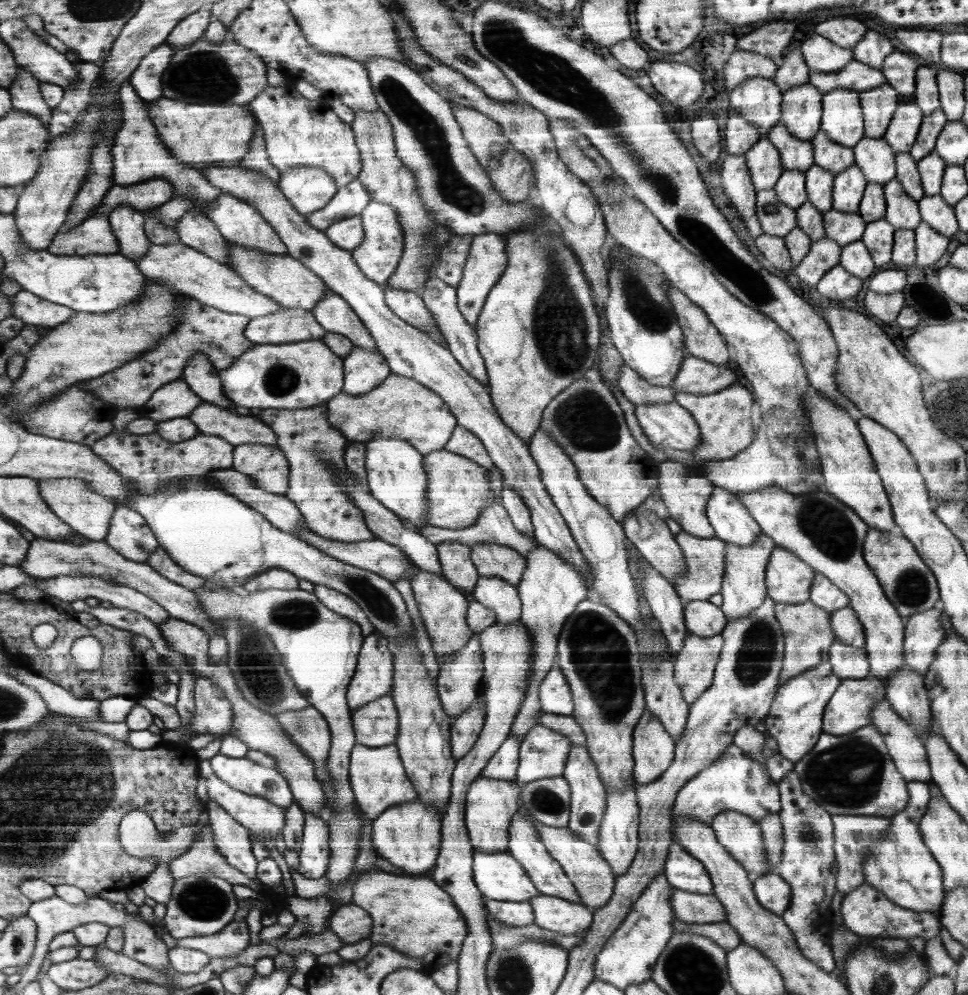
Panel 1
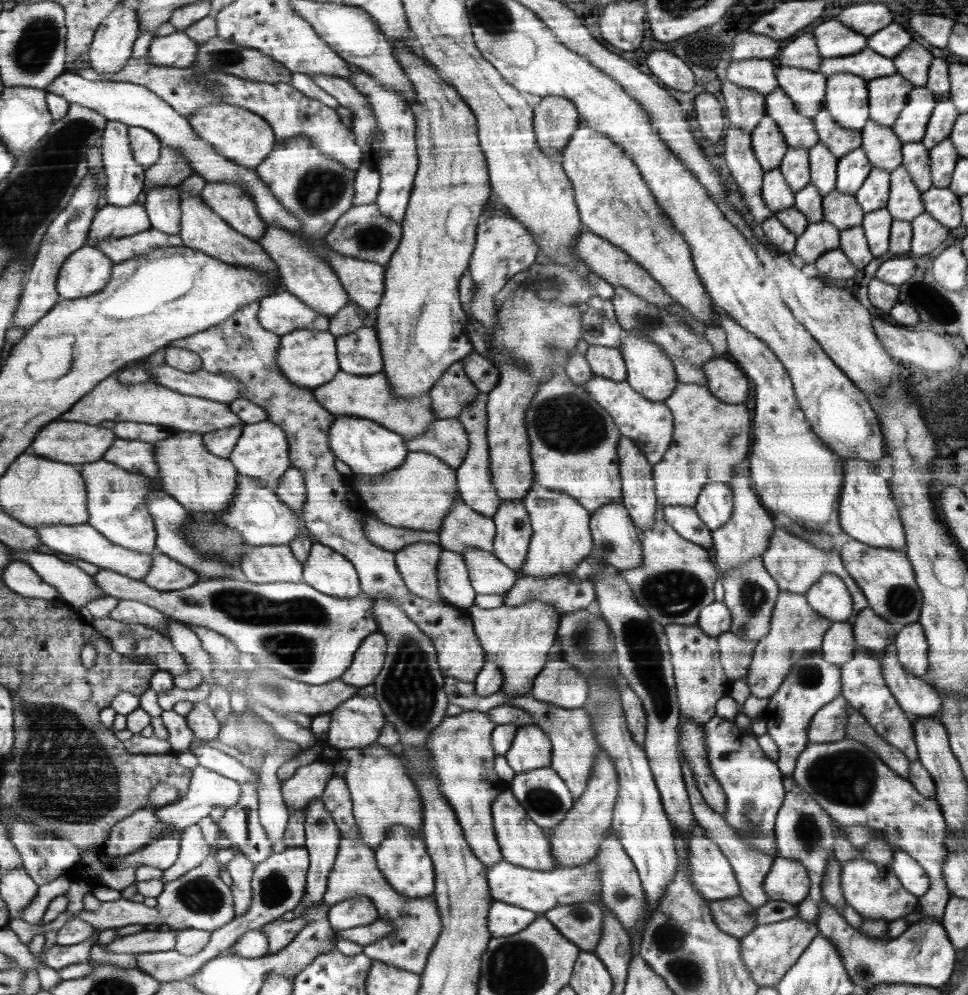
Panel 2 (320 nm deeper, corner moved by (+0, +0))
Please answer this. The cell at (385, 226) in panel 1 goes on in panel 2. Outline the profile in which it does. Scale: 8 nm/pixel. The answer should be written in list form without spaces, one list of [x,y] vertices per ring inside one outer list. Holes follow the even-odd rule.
[[[350,63],[348,65],[350,65],[352,70],[352,76],[347,79],[354,83],[370,99],[371,106],[374,107],[378,119],[378,125],[383,131],[383,160],[380,161],[380,166],[377,168],[382,184],[380,185],[379,196],[375,203],[384,216],[401,224],[406,216],[411,193],[414,192],[415,177],[418,176],[419,170],[418,142],[416,141],[415,126],[417,121],[416,109],[413,108],[414,106],[410,106],[409,102],[406,102],[399,92],[382,86],[367,71]]]

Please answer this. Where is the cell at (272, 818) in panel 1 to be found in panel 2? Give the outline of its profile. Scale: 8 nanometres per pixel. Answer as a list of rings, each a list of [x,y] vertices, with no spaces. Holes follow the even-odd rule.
[[[197,765],[192,768],[192,778],[188,792],[177,803],[170,803],[162,809],[155,809],[154,815],[160,823],[172,825],[174,832],[181,832],[190,826],[197,825],[204,818],[209,817],[213,808],[222,807],[225,810],[236,806],[241,797],[241,785],[236,780],[226,778],[218,772],[214,772],[205,766]]]

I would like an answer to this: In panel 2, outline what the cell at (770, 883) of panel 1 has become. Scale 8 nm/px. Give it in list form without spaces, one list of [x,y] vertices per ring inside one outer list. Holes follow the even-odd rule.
[[[776,856],[764,879],[764,890],[769,900],[783,900],[798,904],[808,896],[811,878],[803,863]]]

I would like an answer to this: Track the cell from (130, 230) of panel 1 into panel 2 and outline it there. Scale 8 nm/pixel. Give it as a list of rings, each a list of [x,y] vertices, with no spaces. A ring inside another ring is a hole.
[[[107,121],[105,133],[98,145],[107,176],[105,188],[107,204],[112,206],[136,204],[139,194],[144,192],[146,186],[146,170],[135,160],[134,151],[131,149],[129,126],[123,122]]]

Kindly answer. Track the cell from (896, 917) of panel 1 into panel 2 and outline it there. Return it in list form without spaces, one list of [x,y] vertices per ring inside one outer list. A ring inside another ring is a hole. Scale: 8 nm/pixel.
[[[853,858],[841,868],[841,889],[848,905],[862,918],[873,921],[893,921],[902,917],[914,919],[919,916],[919,897],[910,894],[892,874],[890,864],[881,866],[864,858]]]

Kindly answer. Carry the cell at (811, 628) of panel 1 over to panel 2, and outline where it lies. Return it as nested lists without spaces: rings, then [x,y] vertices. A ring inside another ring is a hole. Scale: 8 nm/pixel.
[[[790,591],[780,592],[780,602],[776,602],[776,618],[772,618],[772,634],[768,638],[758,641],[753,652],[753,657],[744,680],[750,689],[752,696],[758,698],[770,698],[781,688],[792,666],[812,652],[820,651],[824,633],[832,626],[833,622],[823,618],[807,601],[803,594]]]

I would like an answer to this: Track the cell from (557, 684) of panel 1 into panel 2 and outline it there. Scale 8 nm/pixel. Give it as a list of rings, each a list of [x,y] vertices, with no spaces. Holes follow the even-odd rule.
[[[564,659],[548,661],[530,690],[530,696],[565,708],[580,709],[587,702],[590,686],[572,663]]]

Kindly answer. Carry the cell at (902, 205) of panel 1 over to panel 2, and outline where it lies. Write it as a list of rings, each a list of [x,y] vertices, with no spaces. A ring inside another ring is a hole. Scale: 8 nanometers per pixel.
[[[904,165],[890,173],[889,199],[886,205],[893,220],[914,220],[925,211],[921,192]]]

